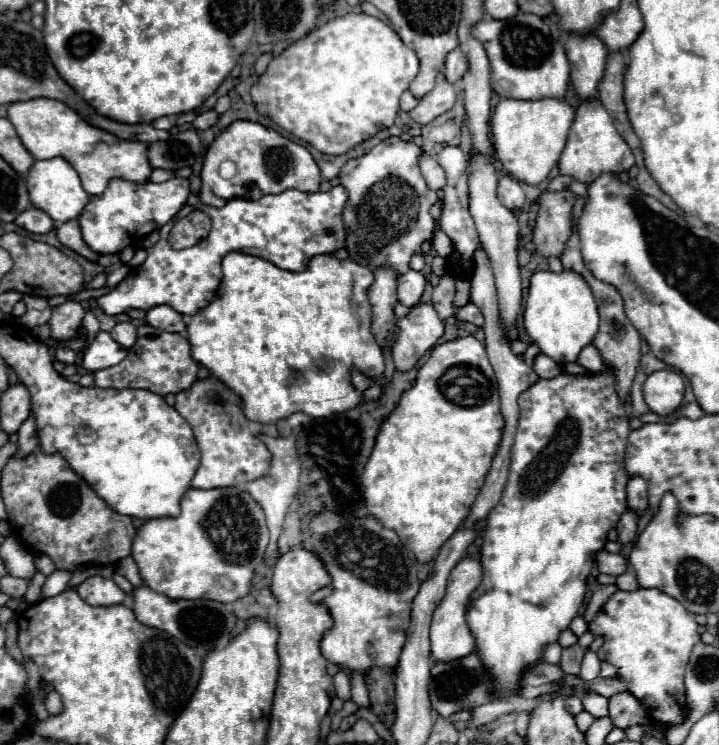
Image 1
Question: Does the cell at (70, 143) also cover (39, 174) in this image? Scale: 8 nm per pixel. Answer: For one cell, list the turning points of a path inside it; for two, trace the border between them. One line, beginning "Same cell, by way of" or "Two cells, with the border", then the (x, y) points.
Two cells, with the border (35, 160), (63, 157), (76, 170), (76, 173), (80, 176), (83, 188), (91, 196)

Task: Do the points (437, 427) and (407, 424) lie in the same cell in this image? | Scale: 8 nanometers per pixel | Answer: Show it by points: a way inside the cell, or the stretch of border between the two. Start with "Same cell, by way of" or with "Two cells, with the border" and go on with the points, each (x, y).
Same cell, by way of (422, 426)

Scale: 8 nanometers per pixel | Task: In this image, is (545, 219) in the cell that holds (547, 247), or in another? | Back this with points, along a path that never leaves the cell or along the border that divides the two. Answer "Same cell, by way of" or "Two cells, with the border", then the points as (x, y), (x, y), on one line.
Same cell, by way of (549, 246)

